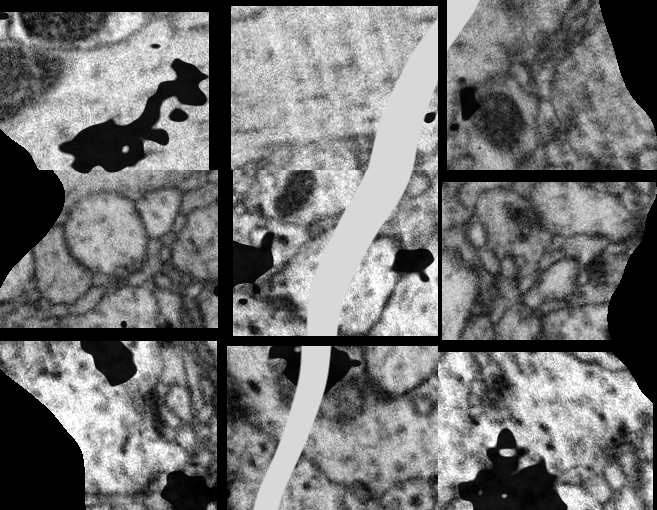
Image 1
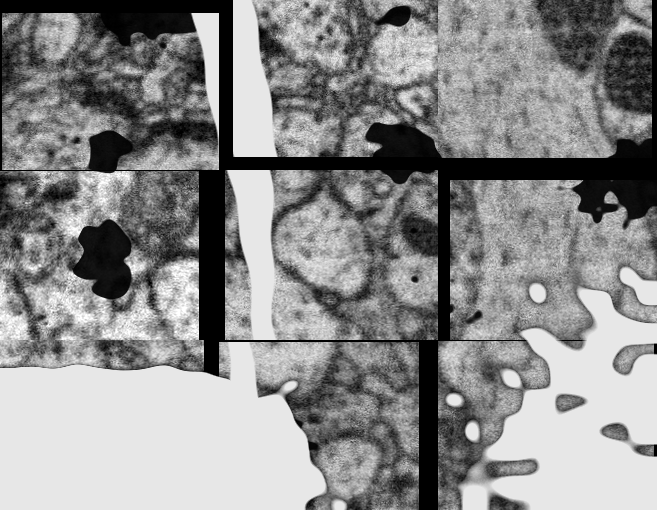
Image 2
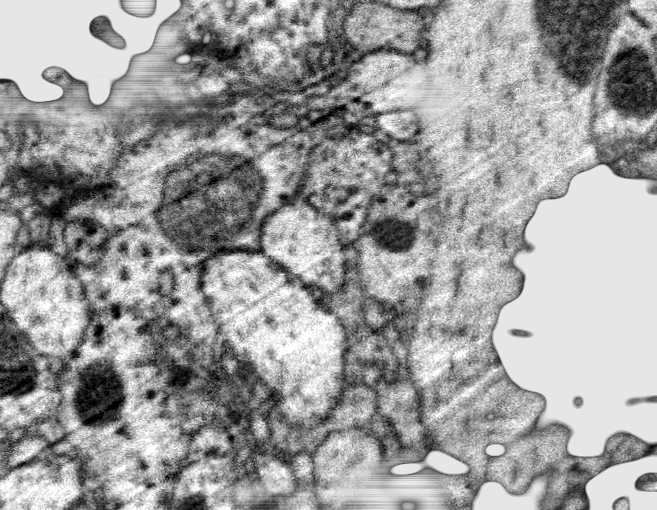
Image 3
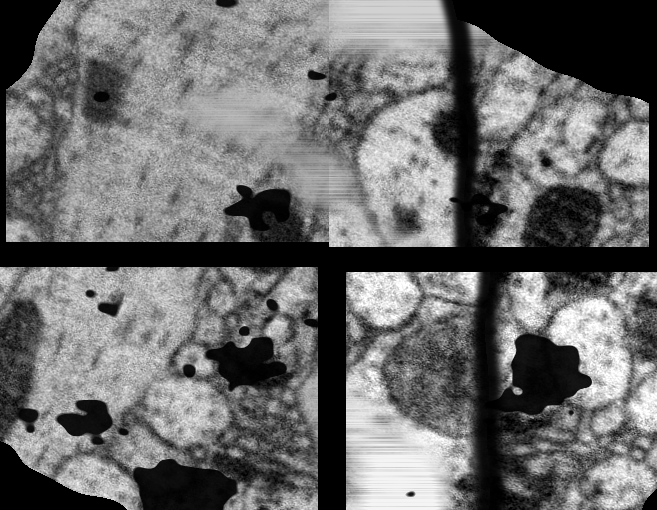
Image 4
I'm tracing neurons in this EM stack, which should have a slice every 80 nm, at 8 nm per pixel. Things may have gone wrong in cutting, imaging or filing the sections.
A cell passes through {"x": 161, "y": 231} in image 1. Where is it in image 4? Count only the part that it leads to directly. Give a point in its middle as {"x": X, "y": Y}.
{"x": 192, "y": 359}

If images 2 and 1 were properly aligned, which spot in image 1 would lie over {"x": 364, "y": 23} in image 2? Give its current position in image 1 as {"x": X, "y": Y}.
{"x": 93, "y": 285}

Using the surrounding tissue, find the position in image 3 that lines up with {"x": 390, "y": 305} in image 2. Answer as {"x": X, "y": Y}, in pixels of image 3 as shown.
{"x": 358, "y": 300}

